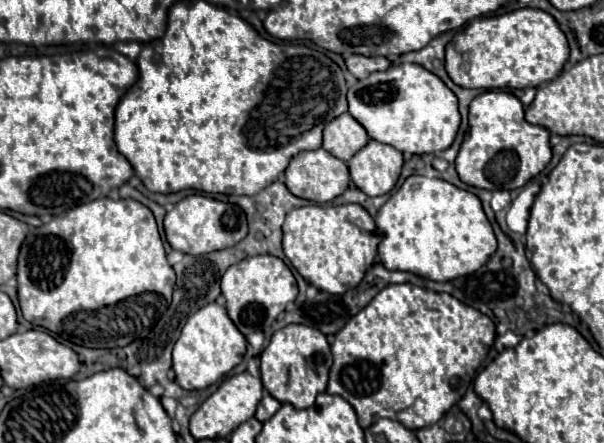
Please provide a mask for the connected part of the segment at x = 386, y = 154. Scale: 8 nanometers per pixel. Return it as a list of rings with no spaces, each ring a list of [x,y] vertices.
[[[369,141],[349,161],[353,183],[367,195],[377,197],[389,193],[403,169],[403,153],[391,145]]]

